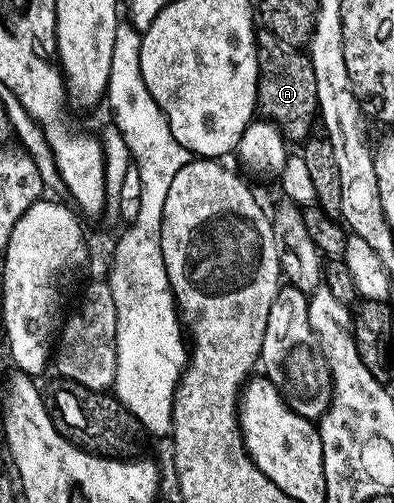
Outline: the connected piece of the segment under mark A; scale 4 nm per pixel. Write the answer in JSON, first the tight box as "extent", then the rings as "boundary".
{"extent":[257,33,319,142],"boundary":[[[271,33],[257,34],[258,38],[258,104],[257,112],[273,121],[287,142],[305,142],[311,136],[314,117],[319,116],[316,95],[316,75],[305,52],[281,44]]]}

